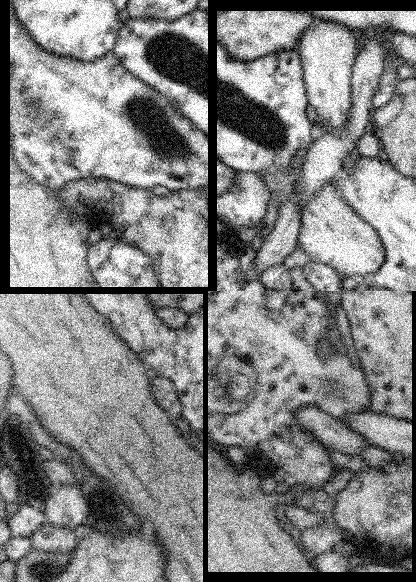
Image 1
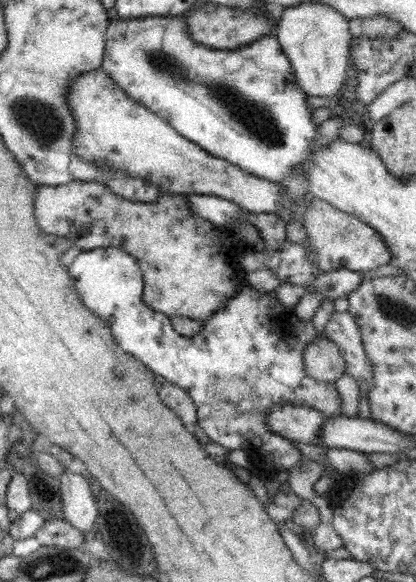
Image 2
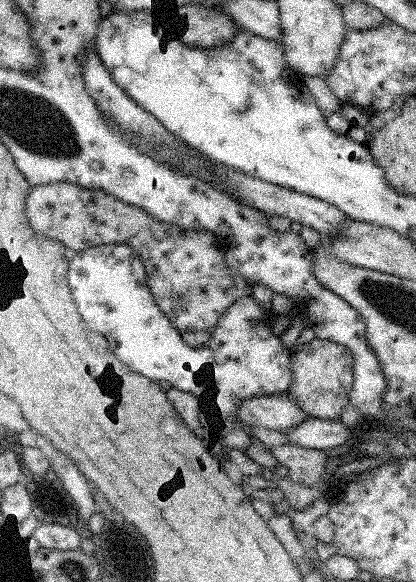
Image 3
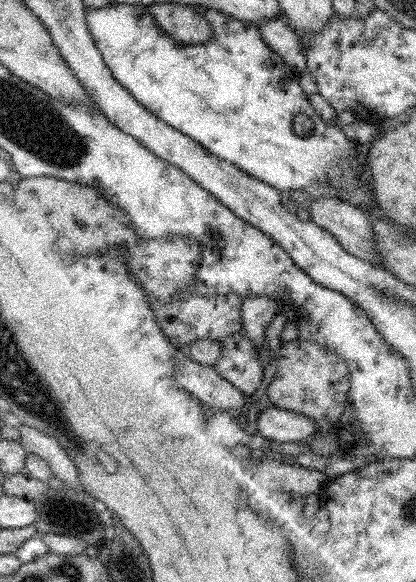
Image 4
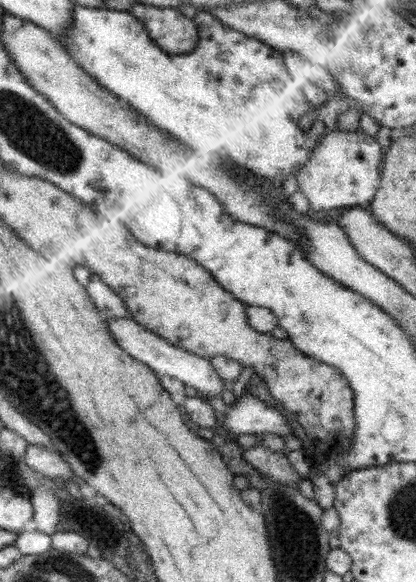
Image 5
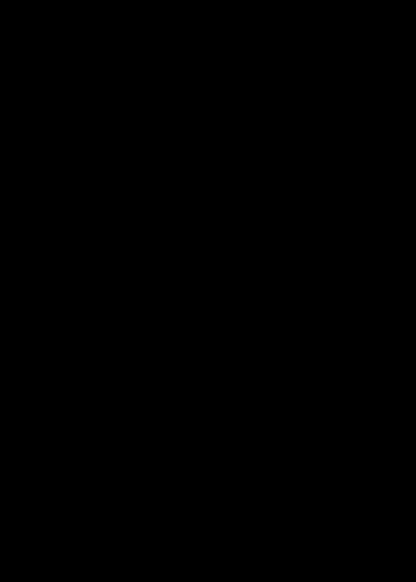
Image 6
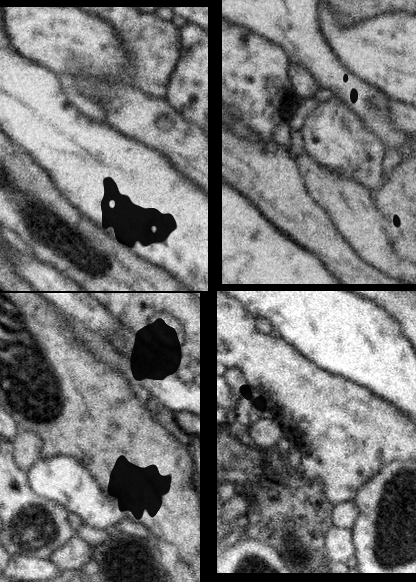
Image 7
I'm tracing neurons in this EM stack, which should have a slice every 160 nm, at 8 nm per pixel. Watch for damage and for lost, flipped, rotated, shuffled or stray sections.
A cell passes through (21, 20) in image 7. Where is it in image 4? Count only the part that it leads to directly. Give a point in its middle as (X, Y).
(234, 95)

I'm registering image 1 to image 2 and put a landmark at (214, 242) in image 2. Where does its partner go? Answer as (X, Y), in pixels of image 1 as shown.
(223, 252)

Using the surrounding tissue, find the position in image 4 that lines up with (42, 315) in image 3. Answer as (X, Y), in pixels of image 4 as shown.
(46, 318)

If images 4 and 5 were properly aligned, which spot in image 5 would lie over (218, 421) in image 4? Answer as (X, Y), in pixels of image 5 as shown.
(226, 421)

